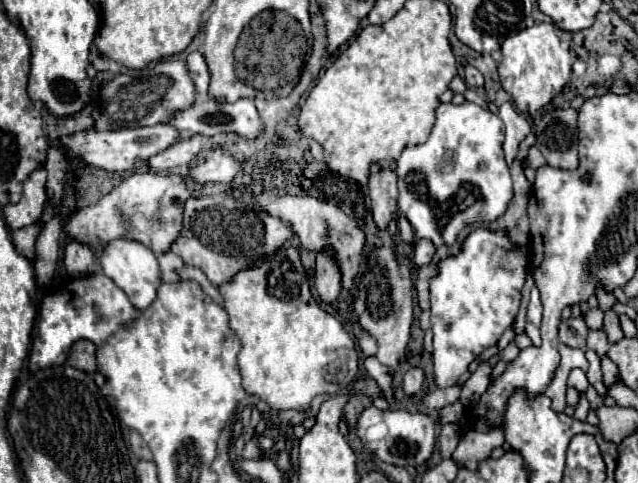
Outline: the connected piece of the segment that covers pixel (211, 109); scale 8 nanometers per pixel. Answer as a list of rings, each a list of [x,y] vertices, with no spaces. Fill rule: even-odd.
[[[209,99],[205,103],[195,103],[195,105],[191,105],[191,109],[183,111],[183,113],[175,113],[171,125],[177,129],[189,129],[193,133],[203,133],[205,137],[213,137],[219,133],[235,133],[247,141],[257,139],[265,127],[253,99],[239,99],[235,103],[215,103]]]

